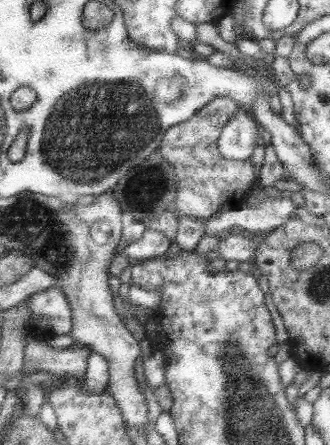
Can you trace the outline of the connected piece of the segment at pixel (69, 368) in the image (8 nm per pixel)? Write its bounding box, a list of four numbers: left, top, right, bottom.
[24,337,90,381]

